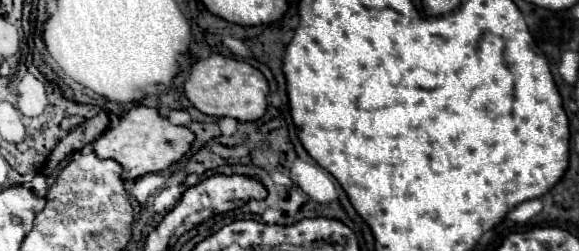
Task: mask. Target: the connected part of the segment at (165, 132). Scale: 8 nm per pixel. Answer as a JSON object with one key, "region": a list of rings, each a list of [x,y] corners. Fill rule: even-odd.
{"region":[[[136,105],[122,117],[120,125],[110,127],[102,137],[98,137],[98,141],[92,143],[92,149],[102,159],[118,161],[124,167],[122,179],[132,181],[148,173],[158,173],[170,167],[172,163],[180,161],[188,153],[194,139],[196,137],[188,127],[170,123],[166,117],[158,113],[158,109]]]}

